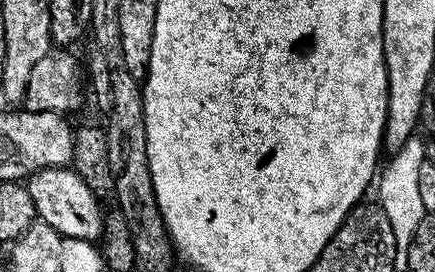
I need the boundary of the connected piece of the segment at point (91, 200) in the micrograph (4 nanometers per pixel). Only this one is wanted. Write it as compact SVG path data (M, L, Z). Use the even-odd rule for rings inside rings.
M69 166L40 169L25 180L24 186L30 192L37 218L52 225L52 229L56 229L56 233L60 233L63 239L101 240L104 207L98 204L101 203L99 196L94 195L92 189L88 189L88 185L84 185L84 181L80 181L80 177Z

